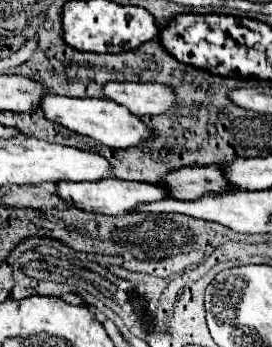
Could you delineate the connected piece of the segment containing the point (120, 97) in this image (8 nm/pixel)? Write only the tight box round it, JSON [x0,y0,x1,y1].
[103,81,175,115]

